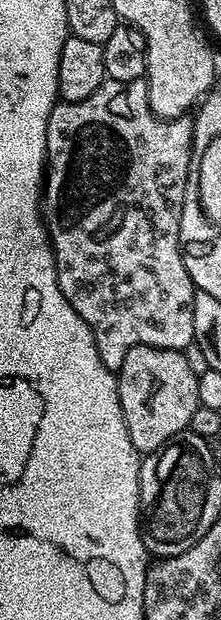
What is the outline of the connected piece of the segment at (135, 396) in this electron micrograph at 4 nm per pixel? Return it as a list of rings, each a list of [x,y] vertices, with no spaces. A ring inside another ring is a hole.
[[[135,346],[127,350],[127,358],[123,358],[123,366],[116,369],[117,397],[123,410],[123,418],[127,422],[127,434],[131,438],[131,446],[139,454],[156,454],[163,445],[180,436],[188,429],[191,414],[197,409],[197,378],[191,372],[184,351],[176,352],[170,348],[159,346]]]

